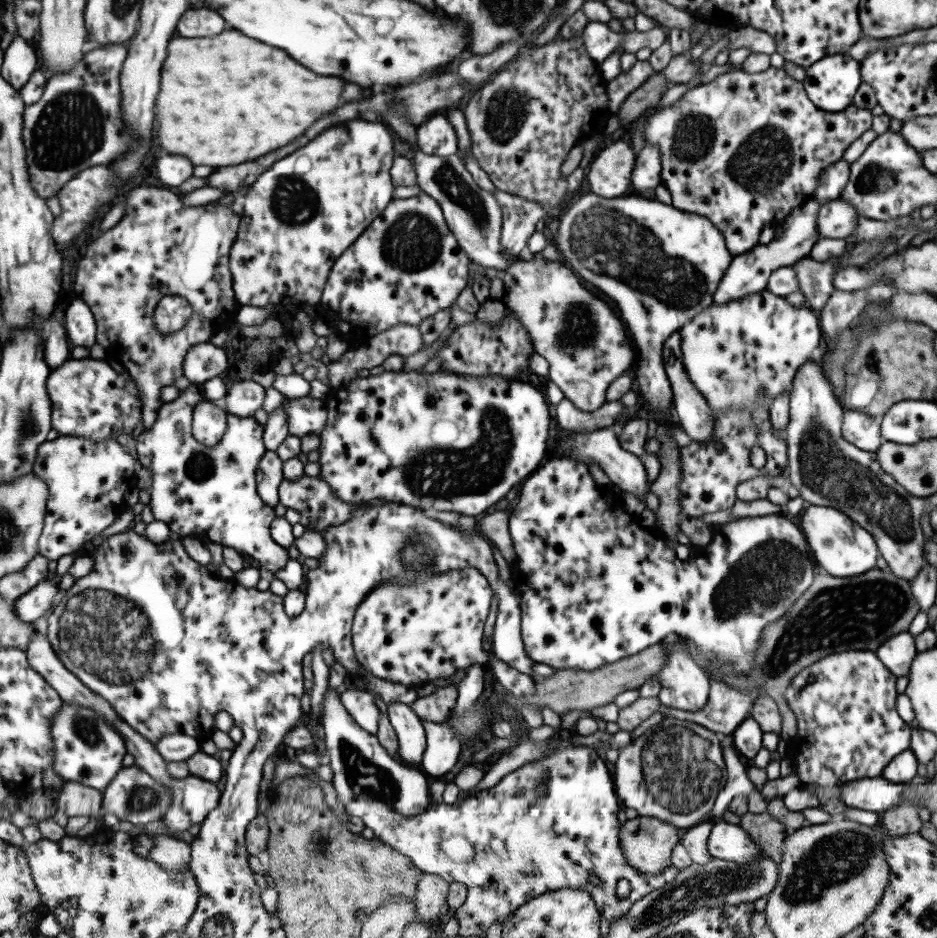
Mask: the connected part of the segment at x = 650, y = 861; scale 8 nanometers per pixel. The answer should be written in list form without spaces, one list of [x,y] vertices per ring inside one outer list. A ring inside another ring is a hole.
[[[637,815],[627,819],[620,825],[619,844],[626,863],[630,864],[638,873],[646,875],[659,874],[666,866],[671,865],[670,854],[672,848],[680,842],[675,825],[661,819]]]

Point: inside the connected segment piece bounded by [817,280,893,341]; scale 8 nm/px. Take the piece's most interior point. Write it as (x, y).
(841, 308)

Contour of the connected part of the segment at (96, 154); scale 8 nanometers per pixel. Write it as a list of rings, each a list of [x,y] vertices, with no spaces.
[[[111,44],[89,50],[82,54],[82,60],[74,64],[70,71],[51,72],[44,95],[39,102],[27,106],[24,112],[23,140],[29,156],[31,187],[43,199],[58,197],[59,191],[85,169],[91,166],[107,167],[109,163],[130,148],[130,134],[122,121],[122,102],[119,76],[124,64],[127,44]]]

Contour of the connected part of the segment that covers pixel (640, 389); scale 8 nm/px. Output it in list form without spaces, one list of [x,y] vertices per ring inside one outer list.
[[[585,194],[577,202],[569,206],[559,222],[559,230],[554,243],[561,261],[581,280],[598,288],[616,305],[629,340],[636,352],[636,360],[630,370],[633,378],[633,390],[638,401],[643,402],[643,408],[649,412],[651,436],[659,443],[659,450],[655,453],[660,471],[657,478],[651,483],[650,491],[659,501],[655,520],[660,522],[660,529],[667,537],[667,546],[673,550],[677,541],[675,534],[679,532],[678,520],[680,506],[678,503],[678,482],[680,470],[678,467],[678,448],[675,439],[670,434],[670,422],[675,419],[672,408],[672,392],[668,378],[664,371],[662,360],[662,344],[665,339],[679,330],[686,322],[701,310],[711,305],[713,292],[717,288],[725,269],[729,266],[732,256],[727,250],[723,236],[719,230],[704,216],[686,213],[670,205],[665,205],[655,199],[646,199],[641,195],[621,196],[621,198],[605,198],[595,194]]]

